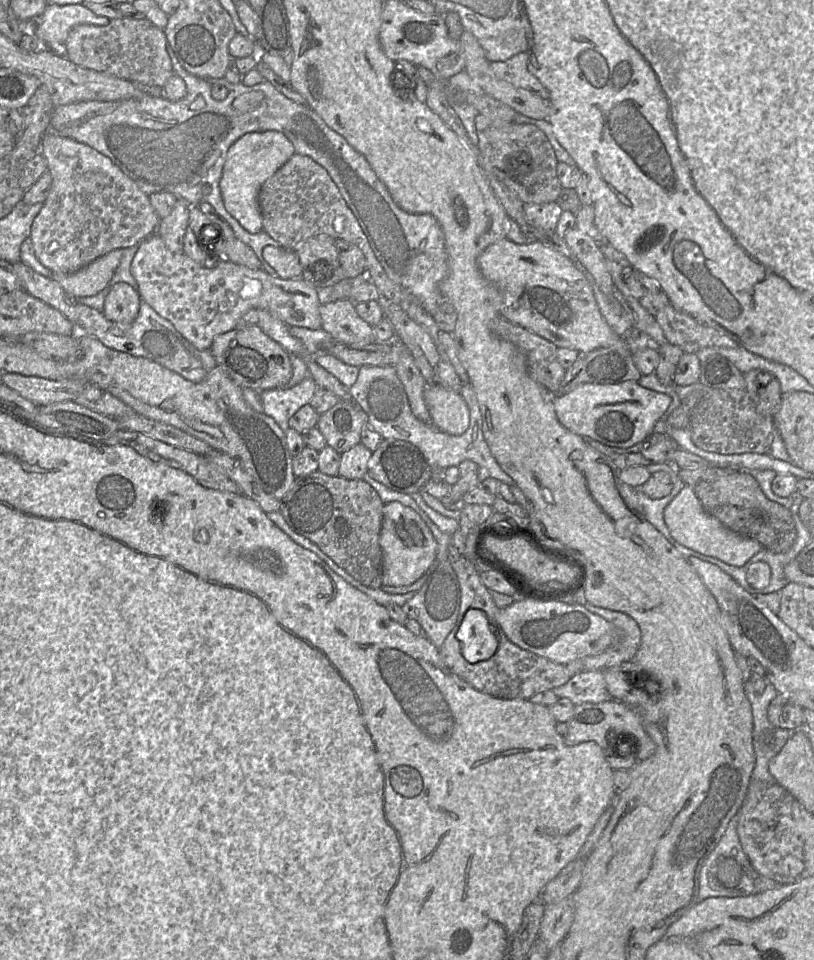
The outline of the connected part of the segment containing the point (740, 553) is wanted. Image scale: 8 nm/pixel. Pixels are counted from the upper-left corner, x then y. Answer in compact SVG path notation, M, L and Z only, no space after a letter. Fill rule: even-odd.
M685 486L667 505L664 510L664 521L671 536L680 545L705 556L716 558L731 566L743 567L763 549L756 540L734 533L716 518L706 513L696 494L688 486Z

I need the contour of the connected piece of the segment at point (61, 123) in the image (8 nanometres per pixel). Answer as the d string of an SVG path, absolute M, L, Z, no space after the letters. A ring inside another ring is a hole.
M168 44L167 53L171 59L173 74L181 77L185 82L186 95L183 99L172 102L164 96L145 96L110 102L82 101L59 106L52 111L49 131L84 143L107 156L148 196L157 192L169 192L190 205L208 203L213 211L230 226L235 237L251 248L261 264L261 269L269 275L276 275L276 273L264 260L263 249L267 246L279 248L280 244L265 231L250 234L240 226L224 207L220 180L227 151L236 140L252 132L269 130L281 132L293 144L296 154L311 158L326 170L347 207L357 219L375 258L388 278L413 295L426 312L433 314L439 298L442 297L439 285L447 275L448 262L442 229L432 215L411 214L402 210L393 201L389 191L365 157L351 147L341 135L329 128L308 105L301 105L286 98L268 81L254 86L246 86L241 82L233 84L228 81L227 96L223 100L215 100L211 95L212 86L209 82L188 73L179 64ZM198 96L204 99L205 106L195 110L191 108L191 104Z

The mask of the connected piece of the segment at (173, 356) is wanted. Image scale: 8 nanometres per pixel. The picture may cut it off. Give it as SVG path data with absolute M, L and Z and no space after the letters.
M141 300L139 311L130 325L118 324L105 318L102 311L76 303L77 321L74 323L75 335L96 337L108 348L142 357L173 371L193 383L201 382L216 366L210 350L198 350L181 337L173 325L158 315L147 303Z

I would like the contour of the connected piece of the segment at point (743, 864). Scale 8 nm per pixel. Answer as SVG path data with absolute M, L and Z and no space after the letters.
M739 810L730 819L718 843L704 860L699 872L697 902L710 897L744 897L762 893L782 885L759 874L752 867L739 841L737 834L738 820Z

